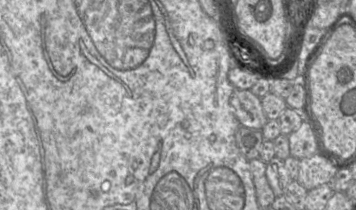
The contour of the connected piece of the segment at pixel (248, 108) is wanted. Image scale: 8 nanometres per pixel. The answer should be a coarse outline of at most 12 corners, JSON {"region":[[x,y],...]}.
{"region":[[234,89],[231,106],[240,126],[261,130],[268,121],[261,98]]}

